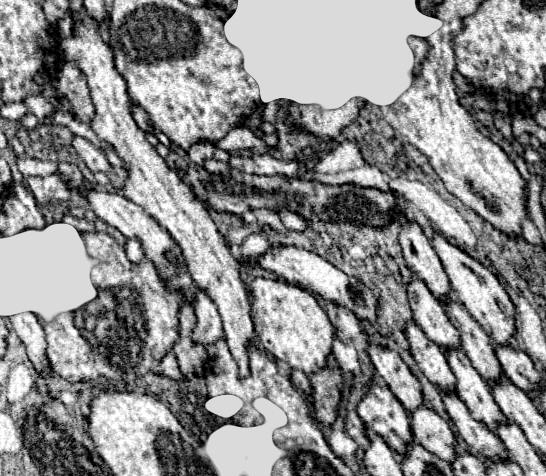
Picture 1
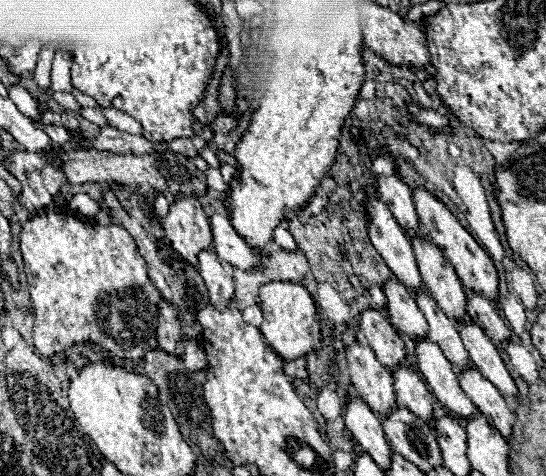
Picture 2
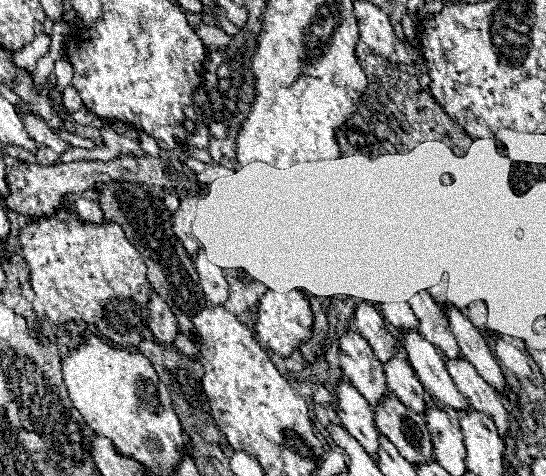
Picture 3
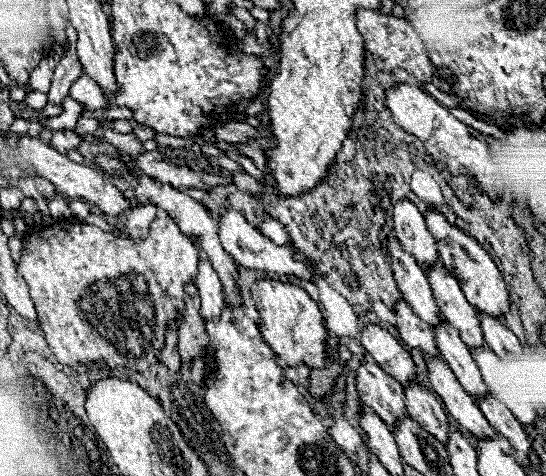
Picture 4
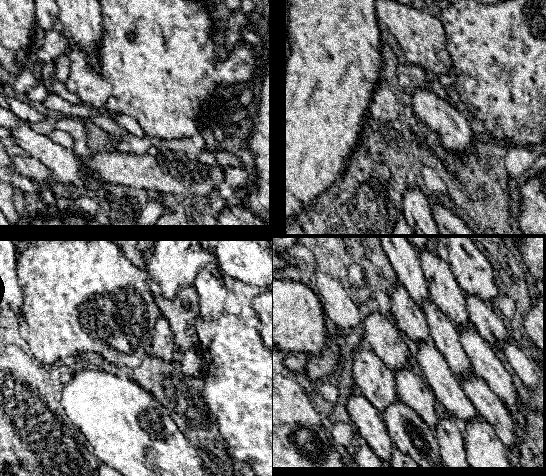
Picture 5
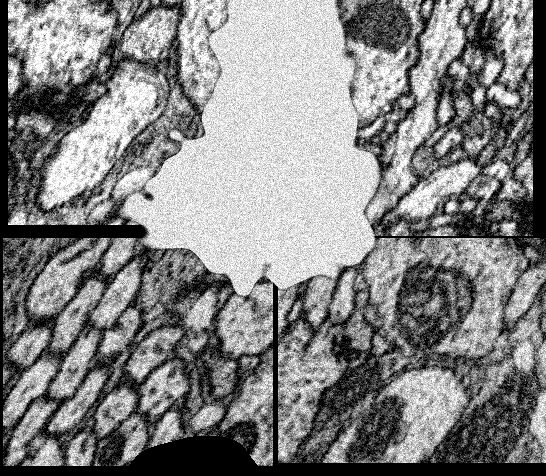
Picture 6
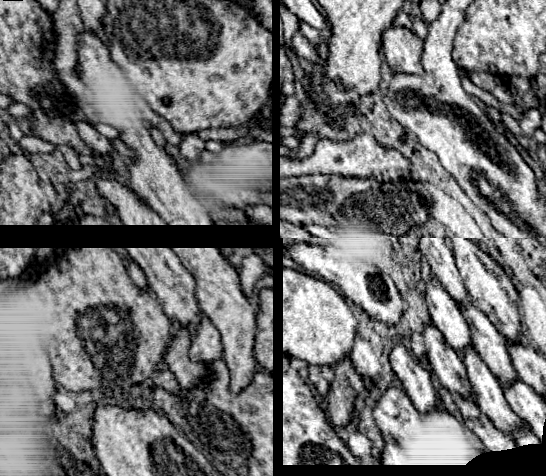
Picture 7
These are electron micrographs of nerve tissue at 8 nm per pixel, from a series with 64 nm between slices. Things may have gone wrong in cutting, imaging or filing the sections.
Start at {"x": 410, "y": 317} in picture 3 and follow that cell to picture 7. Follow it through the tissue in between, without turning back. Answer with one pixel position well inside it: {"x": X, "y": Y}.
{"x": 450, "y": 369}

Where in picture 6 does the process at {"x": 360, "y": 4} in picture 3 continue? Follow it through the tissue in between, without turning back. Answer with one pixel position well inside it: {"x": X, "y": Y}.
{"x": 151, "y": 38}

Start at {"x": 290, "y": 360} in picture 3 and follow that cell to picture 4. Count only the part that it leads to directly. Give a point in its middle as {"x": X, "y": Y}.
{"x": 299, "y": 374}

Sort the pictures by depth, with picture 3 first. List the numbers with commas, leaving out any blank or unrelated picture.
3, 2, 5, 4, 6, 1, 7

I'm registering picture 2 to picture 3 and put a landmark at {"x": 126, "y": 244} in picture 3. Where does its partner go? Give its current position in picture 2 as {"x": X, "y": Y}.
{"x": 126, "y": 240}

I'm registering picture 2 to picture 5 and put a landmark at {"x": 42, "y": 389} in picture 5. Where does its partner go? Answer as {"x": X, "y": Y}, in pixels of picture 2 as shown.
{"x": 52, "y": 396}

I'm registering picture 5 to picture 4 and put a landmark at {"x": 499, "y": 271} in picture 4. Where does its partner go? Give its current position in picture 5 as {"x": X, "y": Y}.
{"x": 492, "y": 268}

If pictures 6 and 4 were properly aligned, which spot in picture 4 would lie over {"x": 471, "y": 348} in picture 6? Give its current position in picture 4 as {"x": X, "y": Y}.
{"x": 82, "y": 363}

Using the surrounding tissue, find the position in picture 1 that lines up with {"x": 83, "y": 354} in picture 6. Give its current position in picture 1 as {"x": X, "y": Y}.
{"x": 458, "y": 365}

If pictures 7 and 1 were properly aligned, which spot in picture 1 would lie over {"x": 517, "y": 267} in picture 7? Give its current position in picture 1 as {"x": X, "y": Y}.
{"x": 512, "y": 283}

